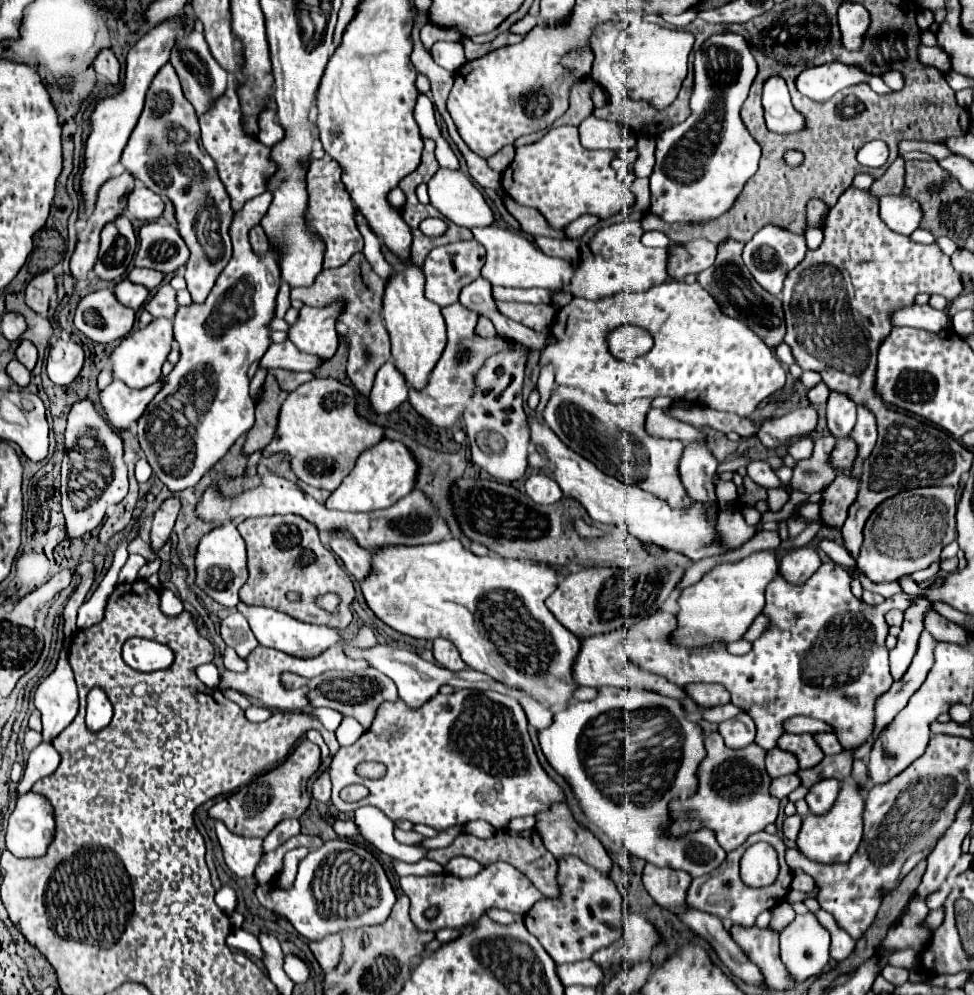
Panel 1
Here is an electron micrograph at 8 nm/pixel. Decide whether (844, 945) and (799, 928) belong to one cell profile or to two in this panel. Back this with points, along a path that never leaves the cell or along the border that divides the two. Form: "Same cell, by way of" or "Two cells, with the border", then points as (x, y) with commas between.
Two cells, with the border (815, 913), (816, 917), (822, 922), (822, 925), (824, 925), (824, 927), (830, 932), (831, 945), (829, 948), (829, 954), (831, 959)

